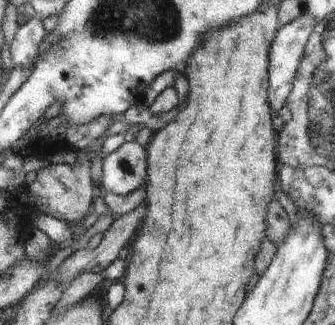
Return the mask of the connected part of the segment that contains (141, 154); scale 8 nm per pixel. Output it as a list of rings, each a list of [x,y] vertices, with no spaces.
[[[125,142],[105,156],[100,182],[107,191],[129,195],[137,187],[146,185],[146,148],[138,142]]]

